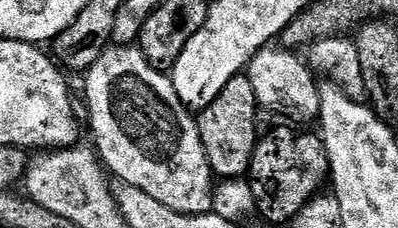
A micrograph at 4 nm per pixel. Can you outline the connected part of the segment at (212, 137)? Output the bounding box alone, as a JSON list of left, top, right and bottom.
[197,74,260,181]

